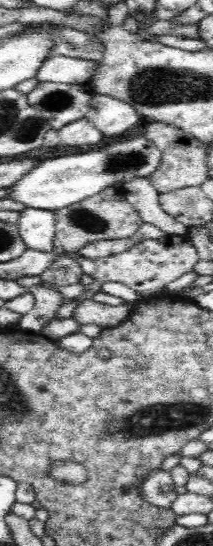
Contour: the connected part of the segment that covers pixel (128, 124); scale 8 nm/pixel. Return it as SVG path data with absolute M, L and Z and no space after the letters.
M103 94L93 95L86 117L104 136L124 136L143 120L131 104Z

